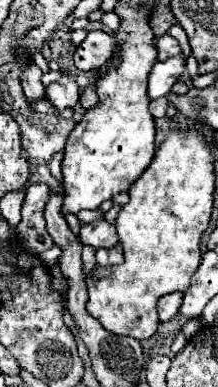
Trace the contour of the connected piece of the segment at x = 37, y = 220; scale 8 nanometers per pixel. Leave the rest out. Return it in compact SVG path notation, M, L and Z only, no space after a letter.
M31 184L25 194L21 222L17 224L17 236L25 250L41 254L53 246L51 236L45 230L43 206L47 204L47 194L51 194L47 184Z

